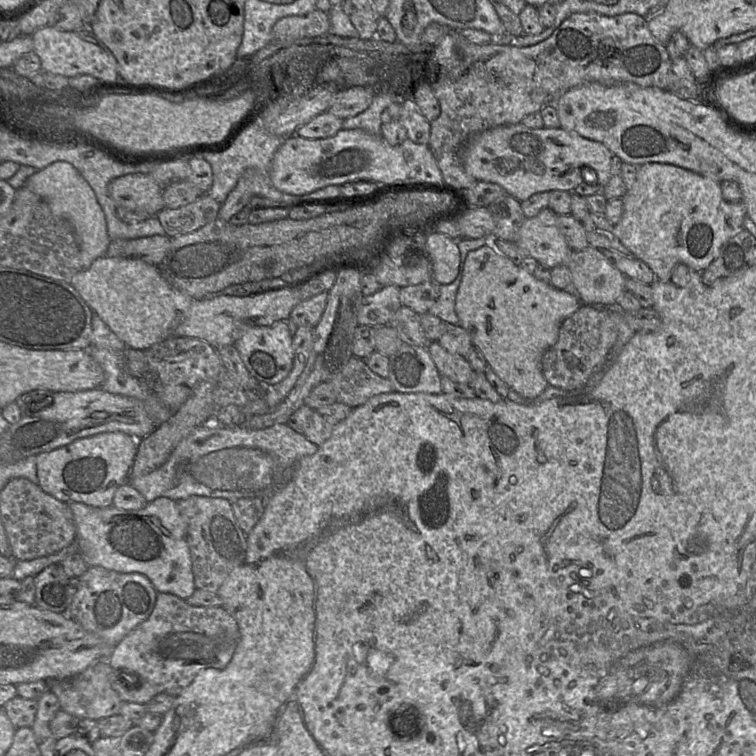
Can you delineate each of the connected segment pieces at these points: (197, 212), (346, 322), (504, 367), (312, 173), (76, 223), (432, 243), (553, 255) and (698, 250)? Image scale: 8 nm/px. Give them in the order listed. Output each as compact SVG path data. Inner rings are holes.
M207 194L179 208L164 208L156 214L166 235L170 238L192 232L215 220L221 203Z
M345 265L337 270L336 280L328 291L327 303L323 314L314 328L314 343L306 365L287 396L270 412L248 417L242 427L261 429L276 423L286 423L289 417L301 406L311 390L318 384L330 381L353 356L352 342L359 326L358 313L364 295L361 290L361 269Z
M490 242L468 252L456 294L455 312L459 326L468 331L473 346L482 352L493 371L520 396L534 399L549 385L542 372L543 355L556 343L562 322L581 305L581 300L572 291L558 289L550 282L537 279L500 254Z
M341 129L334 136L324 139L306 139L296 134L285 138L273 156L270 179L277 190L293 195L305 195L329 185L341 186L359 180L378 184L392 182L446 184L428 145L414 143L407 138L400 145L391 146L382 136L374 136L360 129Z
M65 161L53 162L31 175L24 186L42 197L55 216L71 224L80 248L81 270L87 269L97 258L107 253L111 239L104 213L93 190L73 165Z
M429 232L426 255L431 262L432 279L439 285L452 283L459 272L460 251L455 239L439 232Z
M543 209L522 223L515 241L525 256L533 257L539 264L553 268L567 265L572 249L557 225L558 215Z
M646 163L640 166L632 187L621 198L624 211L613 232L619 241L633 254L645 262L663 282L682 283L687 272L679 269L685 265L689 269L702 272L719 255L721 247L743 227L747 209L743 201L729 202L723 198L721 183L690 171L666 163Z

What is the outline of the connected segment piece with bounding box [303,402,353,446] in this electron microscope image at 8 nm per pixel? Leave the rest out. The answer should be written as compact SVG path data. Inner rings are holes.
M340 402L314 409L316 412L303 435L309 441L320 446L331 436L336 424L344 420L351 413L352 409Z

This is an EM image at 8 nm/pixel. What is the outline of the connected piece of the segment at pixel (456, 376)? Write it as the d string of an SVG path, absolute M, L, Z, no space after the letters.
M430 341L427 350L441 376L469 384L474 370L464 357L448 352L437 341Z

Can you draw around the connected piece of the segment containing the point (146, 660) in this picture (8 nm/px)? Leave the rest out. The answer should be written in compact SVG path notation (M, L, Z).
M157 593L155 605L150 616L129 634L127 634L119 643L117 643L110 651L106 661L115 670L122 670L124 673L129 674L127 680L131 684L137 681L148 682L157 689L157 694L164 692L176 697L181 691L186 688L195 678L195 676L202 670L207 668L223 669L230 662L234 651L237 647L240 637L239 627L235 619L222 607L222 606L192 606L182 598L171 593Z

